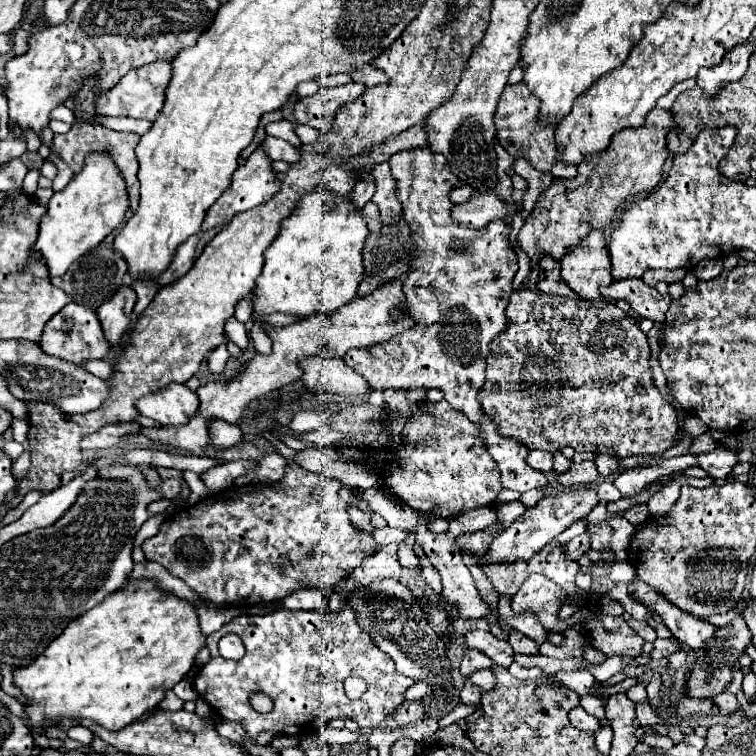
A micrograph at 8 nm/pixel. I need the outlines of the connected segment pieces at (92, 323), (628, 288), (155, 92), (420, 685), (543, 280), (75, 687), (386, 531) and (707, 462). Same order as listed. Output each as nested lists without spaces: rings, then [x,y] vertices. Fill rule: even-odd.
[[[75,302],[67,304],[63,310],[59,310],[45,326],[41,342],[41,350],[49,356],[57,356],[65,362],[73,362],[77,366],[83,366],[89,360],[103,358],[107,350],[107,342],[103,342],[103,332],[99,330],[99,318],[95,318],[95,310],[87,306],[79,306]]]
[[[641,278],[631,280],[617,280],[607,290],[607,300],[625,300],[631,304],[631,308],[641,316],[649,318],[653,322],[665,322],[667,306],[671,304],[669,294],[659,294],[655,288],[647,286]]]
[[[153,62],[141,68],[127,72],[111,90],[107,90],[97,104],[101,116],[131,116],[131,118],[145,118],[153,122],[163,108],[165,90],[171,82],[171,62]]]
[[[418,682],[411,686],[404,694],[404,701],[415,701],[423,698],[431,687],[425,682]]]
[[[543,258],[541,262],[541,270],[543,274],[539,276],[539,290],[545,294],[559,294],[559,296],[575,296],[575,292],[571,288],[565,286],[561,274],[557,272],[557,264],[553,258]]]
[[[129,582],[115,594],[109,594],[99,606],[87,610],[87,614],[75,618],[35,662],[15,668],[13,684],[27,698],[23,710],[31,730],[41,730],[49,726],[49,720],[61,718],[89,718],[107,730],[121,730],[165,698],[165,690],[173,688],[191,670],[201,646],[205,646],[205,636],[189,602],[159,590],[155,582]]]
[[[385,526],[385,528],[375,528],[371,534],[373,534],[375,542],[379,542],[379,546],[387,546],[387,544],[393,542],[401,543],[406,538],[406,532],[404,530],[389,526]]]
[[[717,448],[713,452],[705,452],[699,456],[699,466],[703,470],[707,470],[709,476],[717,478],[717,480],[725,480],[731,478],[731,470],[737,464],[737,452],[735,450],[725,450],[725,448]]]

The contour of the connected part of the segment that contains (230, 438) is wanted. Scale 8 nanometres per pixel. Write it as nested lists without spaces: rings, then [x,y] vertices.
[[[215,422],[215,426],[211,426],[211,438],[215,438],[215,446],[231,448],[243,438],[243,432],[239,426],[231,426],[227,422]]]

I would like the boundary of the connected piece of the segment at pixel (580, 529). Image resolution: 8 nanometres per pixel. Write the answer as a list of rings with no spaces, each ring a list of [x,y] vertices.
[[[579,520],[571,524],[571,526],[569,526],[569,528],[567,528],[567,530],[565,530],[565,532],[563,532],[563,534],[561,534],[557,540],[561,540],[561,542],[569,542],[571,538],[575,538],[575,536],[583,534],[585,530],[587,530],[587,522],[584,520]]]

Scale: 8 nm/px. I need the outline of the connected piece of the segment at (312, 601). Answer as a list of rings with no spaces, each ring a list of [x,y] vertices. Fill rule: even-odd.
[[[301,588],[285,598],[293,610],[329,610],[329,598],[317,588]]]

